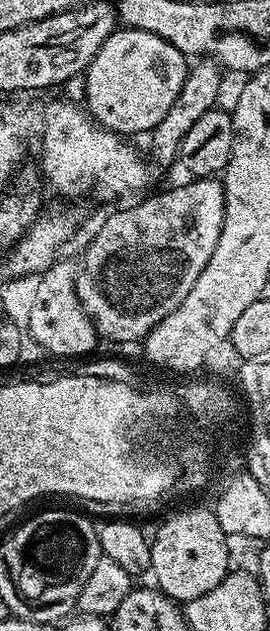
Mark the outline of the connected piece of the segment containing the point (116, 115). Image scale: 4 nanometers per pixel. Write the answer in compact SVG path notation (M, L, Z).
M117 27L105 40L103 47L99 47L95 59L83 74L85 78L83 101L90 116L106 130L122 135L130 135L129 133L143 135L152 132L159 120L167 115L167 111L171 109L171 103L175 103L175 95L179 95L183 87L186 72L185 54L180 53L171 43L167 43L167 39L159 39L159 35L151 31Z

